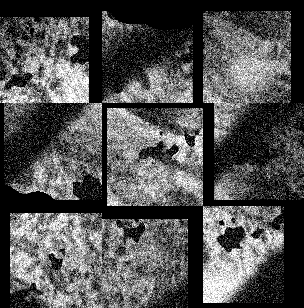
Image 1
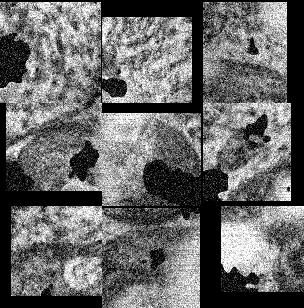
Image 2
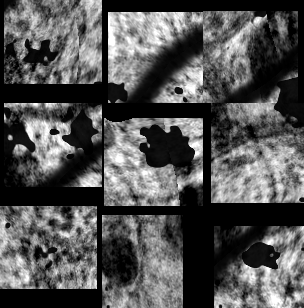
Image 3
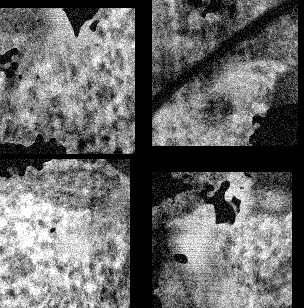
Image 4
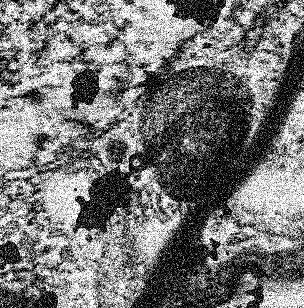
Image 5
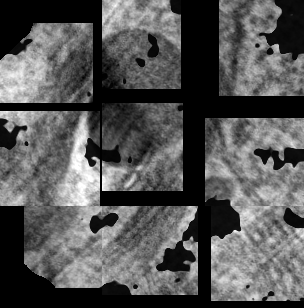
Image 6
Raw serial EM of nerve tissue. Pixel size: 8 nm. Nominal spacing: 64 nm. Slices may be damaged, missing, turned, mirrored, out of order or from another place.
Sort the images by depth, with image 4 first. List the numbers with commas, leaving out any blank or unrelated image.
4, 2, 6, 5, 1, 3

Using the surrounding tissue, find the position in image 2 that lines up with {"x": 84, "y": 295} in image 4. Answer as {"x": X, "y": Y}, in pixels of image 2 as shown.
{"x": 132, "y": 43}

